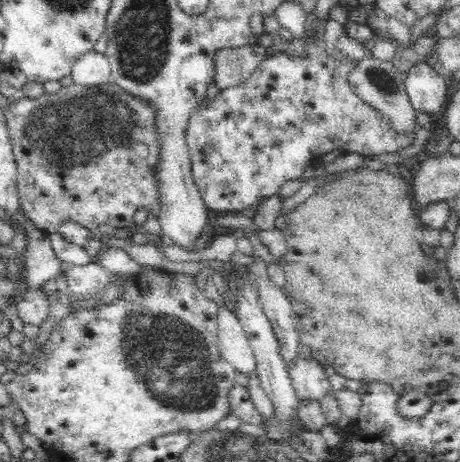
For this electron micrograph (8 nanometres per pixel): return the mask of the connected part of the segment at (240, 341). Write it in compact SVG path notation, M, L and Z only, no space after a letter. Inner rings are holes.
M226 304L219 305L217 312L217 346L219 351L223 359L228 361L237 372L249 377L255 373L256 361L241 323L226 308Z

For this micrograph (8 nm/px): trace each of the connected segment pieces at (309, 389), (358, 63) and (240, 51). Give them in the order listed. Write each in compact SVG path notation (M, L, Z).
M296 354L292 362L286 363L288 376L297 398L320 401L331 392L329 378L324 373L325 365L312 356Z
M371 55L363 60L356 60L349 63L349 73L346 76L352 90L372 108L379 109L384 116L387 116L391 123L398 129L414 128L419 130L421 126L417 122L416 110L409 101L403 78L400 72L393 67L388 60L379 60Z
M248 44L238 48L223 48L216 58L216 74L213 82L218 89L242 84L255 72L260 62L266 60L267 44Z

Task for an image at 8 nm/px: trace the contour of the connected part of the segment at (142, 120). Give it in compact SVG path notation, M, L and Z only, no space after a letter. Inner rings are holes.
M108 82L92 87L84 87L72 83L70 86L62 86L56 93L46 91L36 98L22 97L16 99L6 106L3 110L8 138L13 148L13 154L17 162L17 187L19 188L21 210L25 216L32 221L38 228L42 228L47 234L56 232L56 228L64 220L72 220L91 230L100 224L109 224L119 229L131 229L133 226L134 213L139 209L145 209L153 216L157 216L160 205L156 196L156 179L154 179L153 169L156 168L156 131L152 126L152 107L132 98L132 95L122 90L116 83Z

